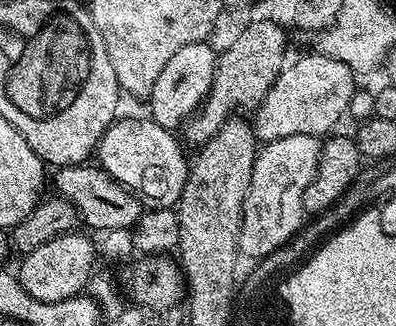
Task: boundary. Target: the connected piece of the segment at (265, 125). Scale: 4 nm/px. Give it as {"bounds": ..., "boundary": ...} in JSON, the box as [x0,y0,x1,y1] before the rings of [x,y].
{"bounds":[252,53,356,143],"boundary":[[[311,53],[296,59],[294,66],[293,62],[287,65],[272,84],[268,96],[264,96],[262,103],[253,111],[252,125],[259,143],[284,140],[284,136],[293,134],[329,135],[342,114],[344,118],[349,111],[356,89],[356,74],[348,64],[330,55]]]}

